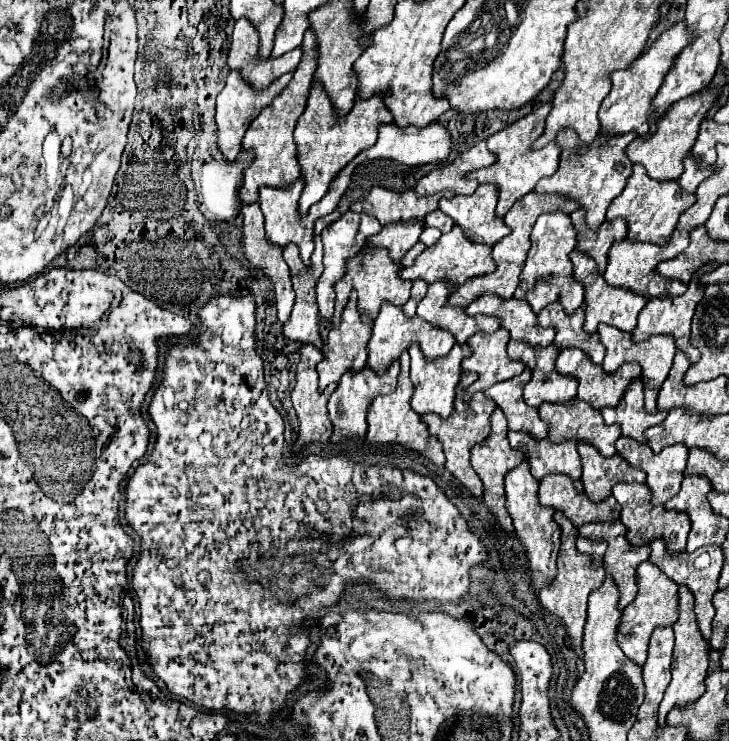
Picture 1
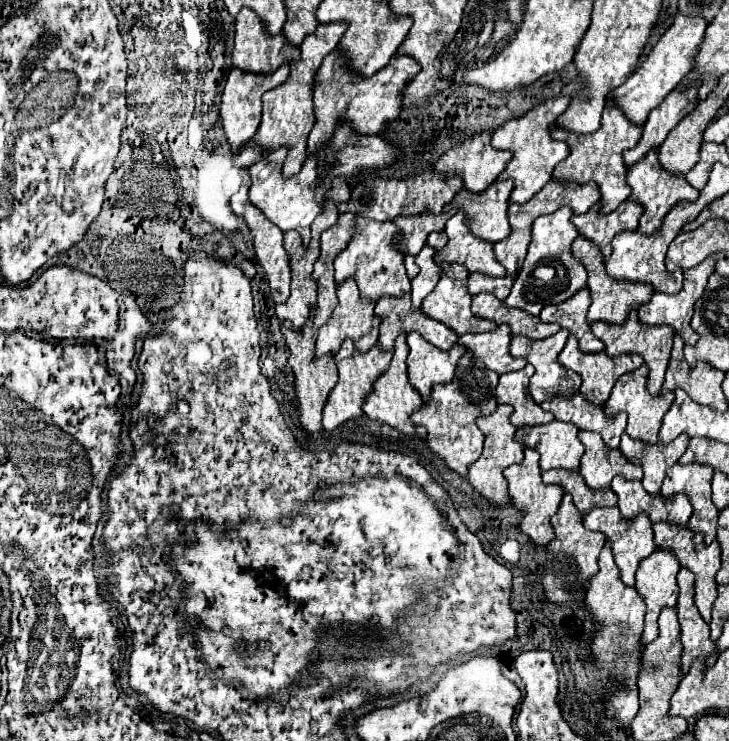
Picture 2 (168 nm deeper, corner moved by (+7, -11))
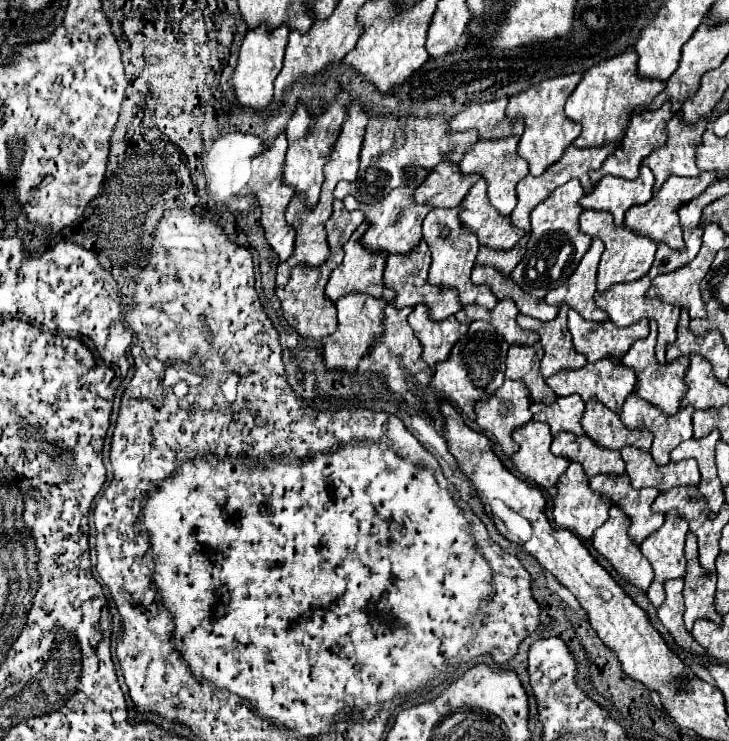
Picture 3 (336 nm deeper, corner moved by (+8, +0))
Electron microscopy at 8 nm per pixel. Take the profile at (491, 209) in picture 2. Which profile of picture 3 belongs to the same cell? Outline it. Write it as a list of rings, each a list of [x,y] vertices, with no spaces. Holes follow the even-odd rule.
[[[508,136],[508,138],[500,138],[500,140],[478,140],[462,158],[460,166],[464,174],[480,174],[484,180],[488,180],[488,198],[492,202],[492,206],[506,214],[512,214],[512,210],[516,208],[516,184],[528,174],[528,162],[524,158],[518,156],[518,136]]]

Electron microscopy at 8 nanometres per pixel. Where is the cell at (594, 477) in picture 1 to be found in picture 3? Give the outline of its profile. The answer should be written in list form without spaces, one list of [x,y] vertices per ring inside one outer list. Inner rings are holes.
[[[598,400],[586,402],[586,412],[582,418],[584,432],[592,436],[600,446],[620,450],[622,446],[638,446],[648,450],[652,446],[650,430],[630,430],[622,424],[620,416],[610,408],[604,408]]]

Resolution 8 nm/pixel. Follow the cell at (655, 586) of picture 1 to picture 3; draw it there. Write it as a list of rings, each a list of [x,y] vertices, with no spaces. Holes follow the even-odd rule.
[[[670,510],[666,514],[664,526],[652,532],[640,544],[644,556],[650,560],[654,568],[654,580],[646,590],[652,606],[660,606],[664,602],[664,582],[670,578],[680,578],[686,572],[684,558],[686,532],[688,522],[676,510]]]

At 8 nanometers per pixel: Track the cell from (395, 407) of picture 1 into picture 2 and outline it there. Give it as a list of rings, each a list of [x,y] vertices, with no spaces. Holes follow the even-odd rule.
[[[401,333],[401,335],[397,337],[397,341],[395,341],[395,351],[393,351],[393,361],[391,361],[391,365],[389,365],[389,371],[387,371],[381,379],[377,379],[373,393],[367,395],[367,399],[365,399],[365,403],[363,403],[363,413],[365,413],[371,421],[377,421],[377,423],[381,423],[381,425],[389,425],[389,427],[393,427],[393,429],[397,429],[397,431],[401,431],[401,433],[405,433],[405,435],[409,435],[409,437],[419,437],[409,417],[411,417],[415,411],[421,409],[423,401],[421,401],[421,397],[417,395],[417,391],[413,391],[413,389],[409,387],[407,367],[405,367],[407,353],[409,353],[409,349],[407,349],[407,343],[405,343],[405,333]]]

